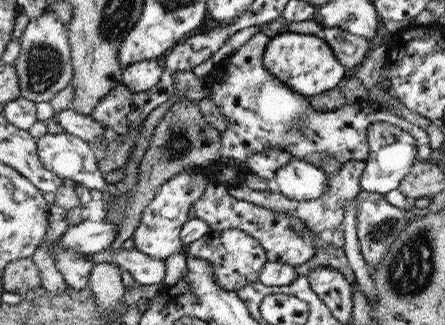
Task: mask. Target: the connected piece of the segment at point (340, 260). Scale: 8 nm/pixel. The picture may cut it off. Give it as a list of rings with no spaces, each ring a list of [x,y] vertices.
[[[328,245],[316,250],[315,256],[309,261],[296,267],[297,277],[309,275],[309,272],[317,267],[329,267],[337,270],[345,279],[353,284],[355,274],[349,267],[347,255],[344,248],[336,248],[334,245]]]

